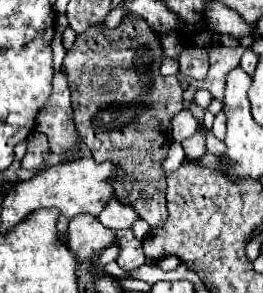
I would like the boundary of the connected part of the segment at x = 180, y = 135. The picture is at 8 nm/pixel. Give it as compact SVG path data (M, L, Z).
M180 110L178 114L174 114L174 122L170 122L170 126L172 126L172 138L176 142L182 142L184 138L190 138L192 134L196 134L200 124L190 110Z

